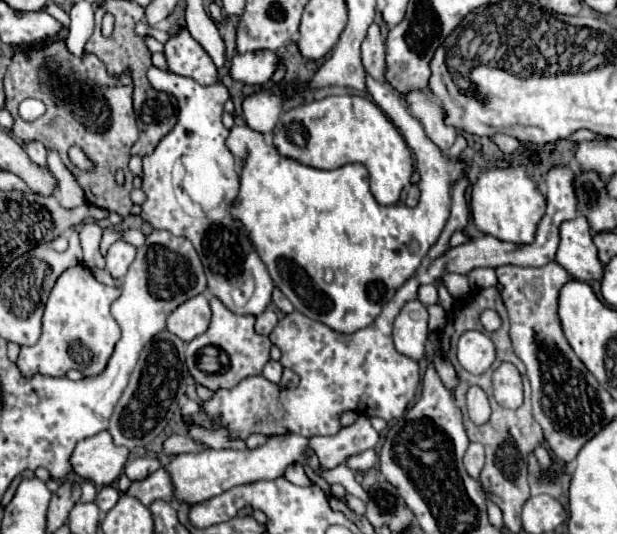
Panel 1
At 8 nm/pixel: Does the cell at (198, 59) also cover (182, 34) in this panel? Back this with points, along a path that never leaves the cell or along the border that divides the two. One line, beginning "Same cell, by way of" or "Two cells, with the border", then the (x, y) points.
Same cell, by way of (190, 59)

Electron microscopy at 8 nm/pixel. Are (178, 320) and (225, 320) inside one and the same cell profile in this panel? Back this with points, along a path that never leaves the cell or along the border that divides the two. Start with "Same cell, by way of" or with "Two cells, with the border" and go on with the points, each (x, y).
Two cells, with the border (188, 342), (202, 335), (209, 328), (212, 319), (209, 296)

